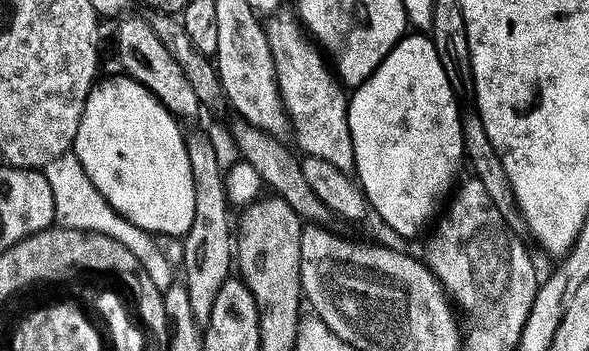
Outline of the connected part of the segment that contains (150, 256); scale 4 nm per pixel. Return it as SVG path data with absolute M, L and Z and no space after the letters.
M75 153L59 157L59 161L51 161L51 165L45 167L43 174L47 177L47 185L51 185L51 197L55 197L56 222L60 226L67 229L79 229L87 233L103 233L103 237L111 237L112 240L119 241L119 245L123 245L125 248L131 249L131 253L135 253L141 267L147 269L151 281L155 281L159 290L166 292L174 286L175 269L159 253L154 236L124 219L103 198L95 189L95 185L91 185L91 179L79 165L79 157Z

